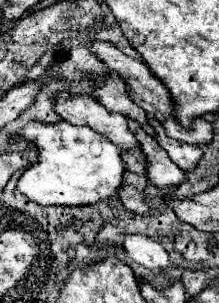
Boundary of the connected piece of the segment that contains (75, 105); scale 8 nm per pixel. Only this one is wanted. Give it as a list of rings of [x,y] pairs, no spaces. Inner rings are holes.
[[[62,91],[56,95],[56,113],[72,125],[88,125],[122,151],[140,147],[138,139],[128,129],[128,119],[120,113],[110,113],[94,97],[70,97]]]

